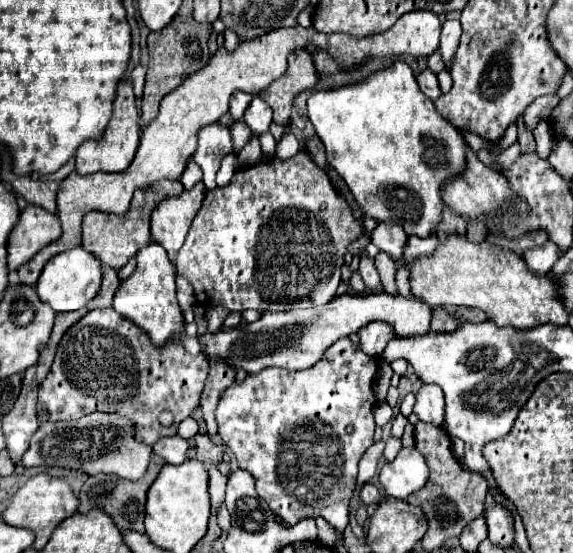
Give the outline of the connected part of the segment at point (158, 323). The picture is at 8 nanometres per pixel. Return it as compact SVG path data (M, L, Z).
M156 243L142 247L142 251L136 253L136 269L132 271L132 275L126 281L120 283L120 287L114 295L114 311L120 313L122 317L130 319L132 323L136 323L140 329L144 329L156 345L170 341L174 335L180 335L186 351L196 355L201 352L198 336L182 335L184 333L184 317L182 317L178 301L176 301L174 279L176 279L176 269L172 265L172 261L168 259L166 249Z

